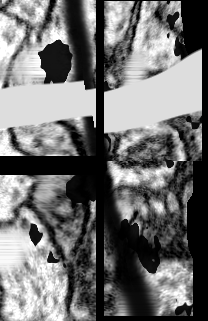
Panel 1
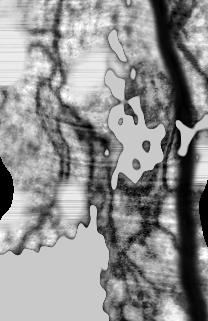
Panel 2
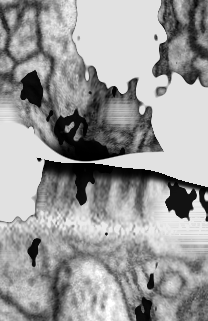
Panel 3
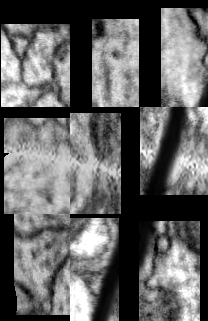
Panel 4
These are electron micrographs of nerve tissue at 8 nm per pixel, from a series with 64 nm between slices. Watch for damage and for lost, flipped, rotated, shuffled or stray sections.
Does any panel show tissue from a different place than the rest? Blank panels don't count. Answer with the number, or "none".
none

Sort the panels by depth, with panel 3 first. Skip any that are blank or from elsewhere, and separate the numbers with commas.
3, 4, 2, 1

